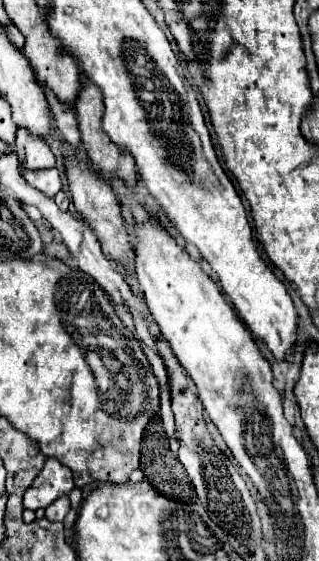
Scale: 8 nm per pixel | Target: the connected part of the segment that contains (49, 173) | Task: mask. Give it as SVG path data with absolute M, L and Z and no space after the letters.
M20 163L20 173L22 173L22 177L24 177L32 187L36 187L38 191L42 191L42 193L48 195L48 197L54 197L54 195L62 189L60 173L58 173L56 167L52 167L52 169L40 169L40 171L30 171L30 169L26 169L26 167Z

